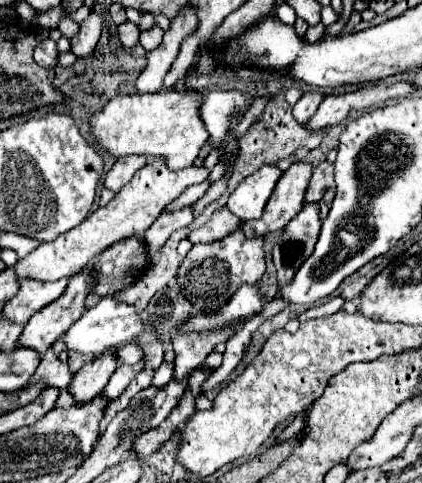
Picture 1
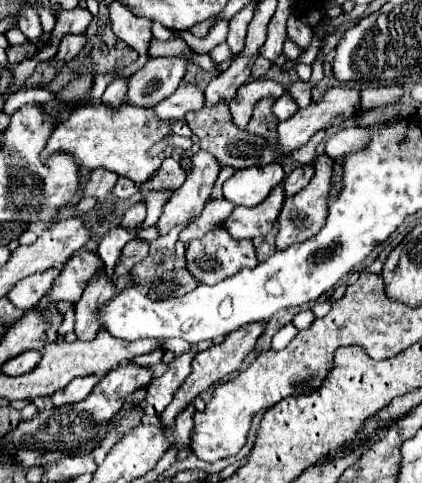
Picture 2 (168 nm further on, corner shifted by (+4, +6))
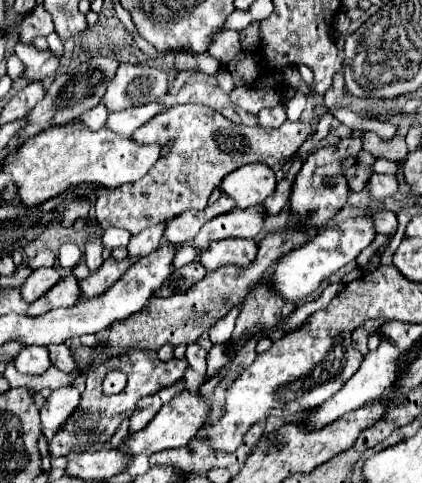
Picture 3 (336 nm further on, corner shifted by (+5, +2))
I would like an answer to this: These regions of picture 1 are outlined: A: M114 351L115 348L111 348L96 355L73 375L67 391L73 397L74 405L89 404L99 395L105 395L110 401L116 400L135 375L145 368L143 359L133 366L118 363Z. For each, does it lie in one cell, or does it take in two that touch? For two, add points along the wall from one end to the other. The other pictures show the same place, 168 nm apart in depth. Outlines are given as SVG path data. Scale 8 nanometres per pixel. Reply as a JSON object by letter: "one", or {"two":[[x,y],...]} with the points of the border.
{"A":{"two":[[118,363],[104,386],[102,394]]}}

